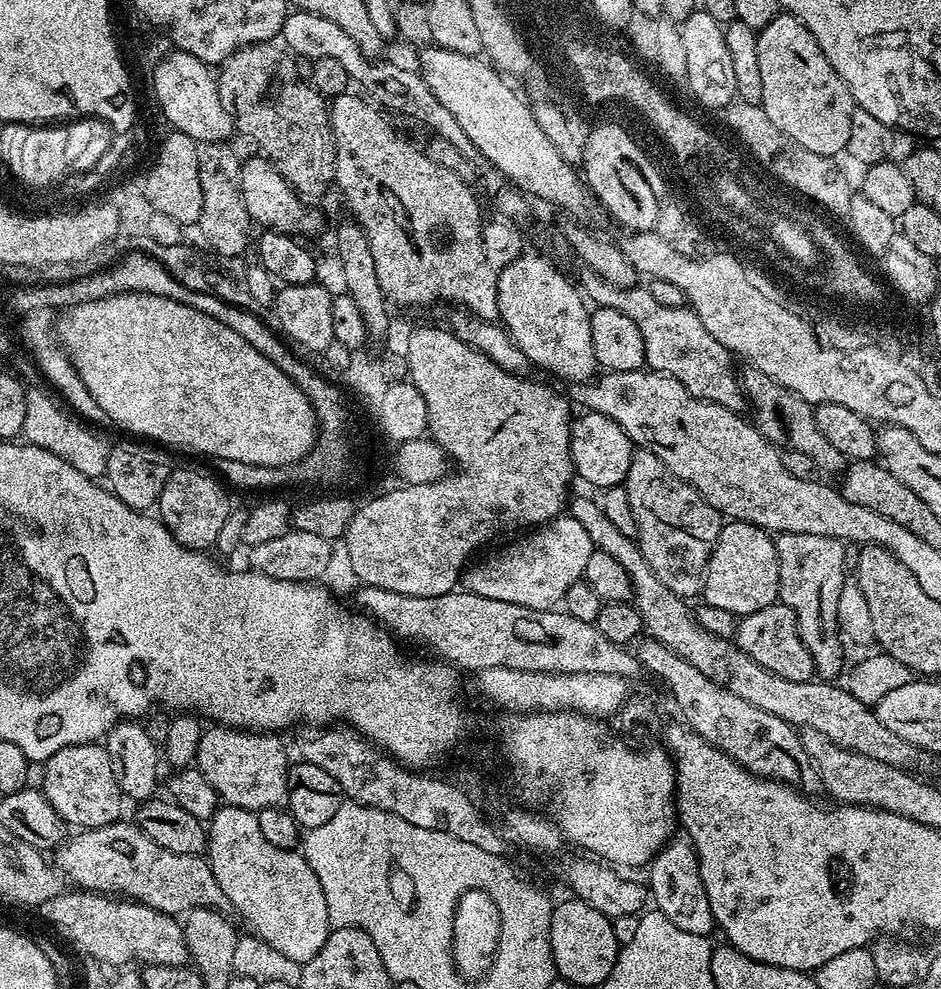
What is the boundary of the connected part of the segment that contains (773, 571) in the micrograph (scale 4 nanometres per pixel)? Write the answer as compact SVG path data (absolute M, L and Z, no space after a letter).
M744 520L725 523L712 548L708 569L704 571L703 603L729 611L739 618L777 603L779 595L780 563L775 539L763 528Z

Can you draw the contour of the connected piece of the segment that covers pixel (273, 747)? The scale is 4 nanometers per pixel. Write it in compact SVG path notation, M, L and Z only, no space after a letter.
M212 726L203 733L195 763L225 805L255 813L261 808L275 808L288 798L290 759L280 738L266 732Z

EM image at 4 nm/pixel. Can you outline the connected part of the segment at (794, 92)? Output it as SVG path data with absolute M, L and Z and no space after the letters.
M781 11L780 15L771 20L765 28L759 29L756 41L758 42L758 66L762 66L762 98L760 99L760 104L763 105L767 117L770 118L770 121L774 122L774 125L779 130L794 138L799 145L806 146L807 149L814 150L815 153L820 155L831 156L833 158L839 157L839 152L843 153L850 142L850 118L857 107L856 100L846 86L846 82L842 82L842 78L834 70L834 66L830 66L826 54L822 54L822 50L814 38L814 34L799 18L791 16L788 12Z

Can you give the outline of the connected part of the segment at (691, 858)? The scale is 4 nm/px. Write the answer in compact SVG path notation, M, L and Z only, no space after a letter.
M675 840L669 841L657 851L647 867L646 882L651 901L653 898L655 909L680 930L709 937L715 929L715 920L697 866L696 851L689 841Z

